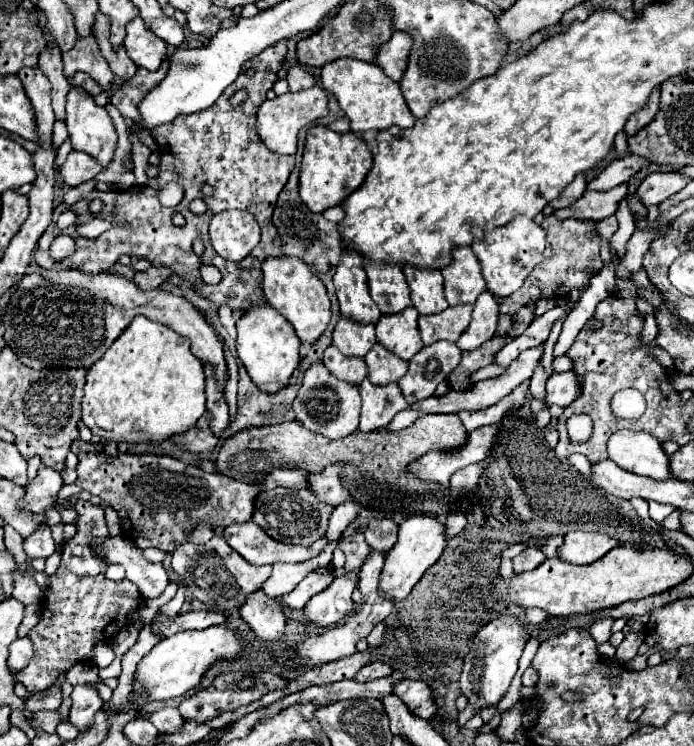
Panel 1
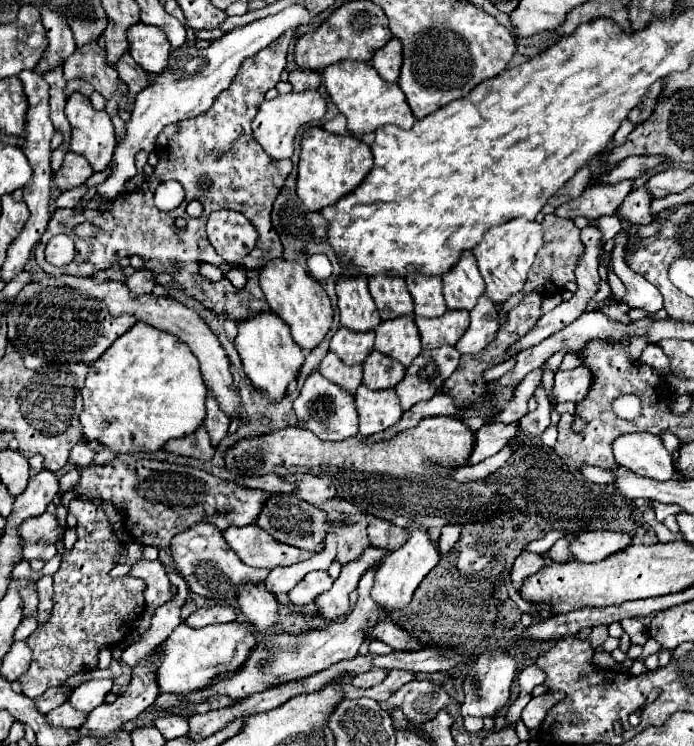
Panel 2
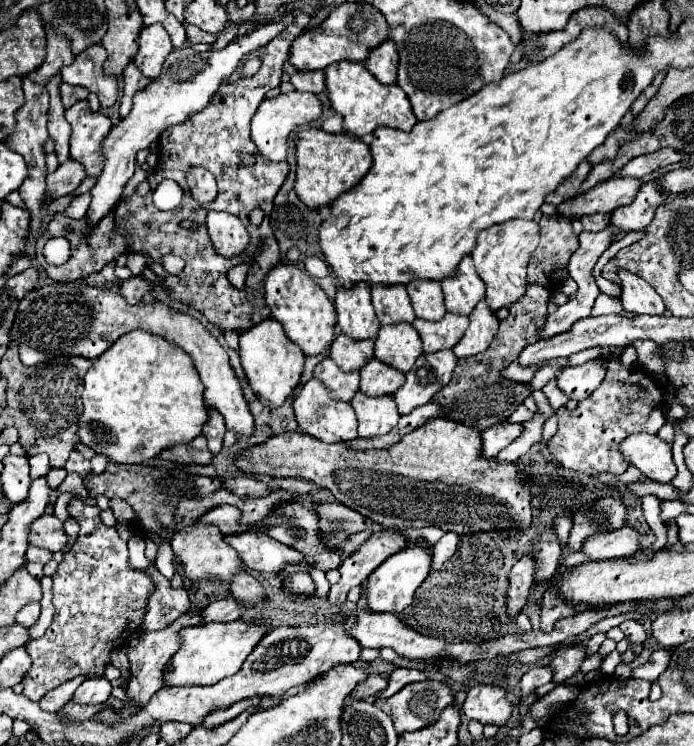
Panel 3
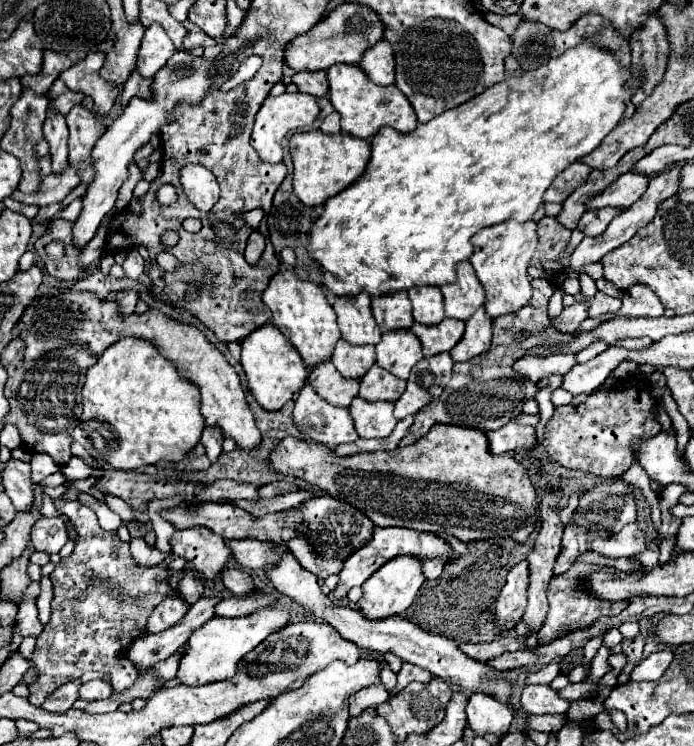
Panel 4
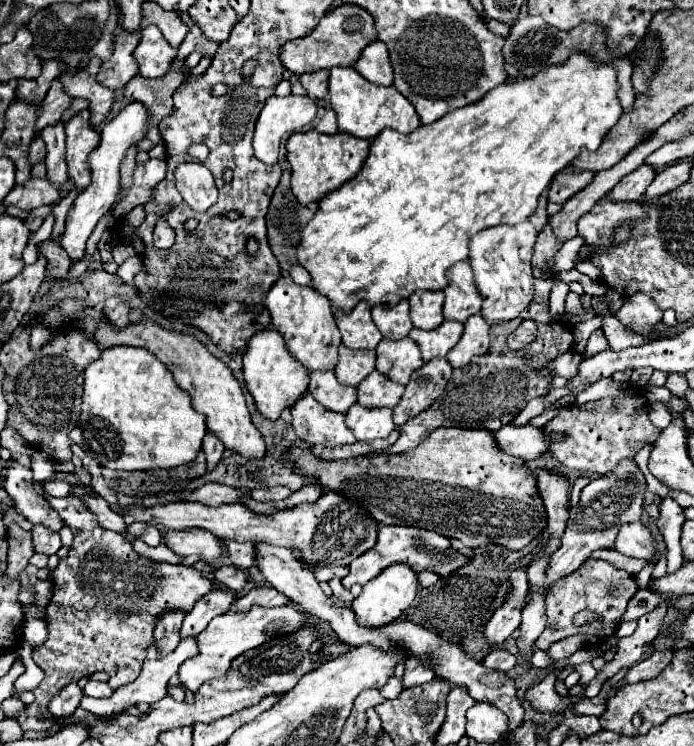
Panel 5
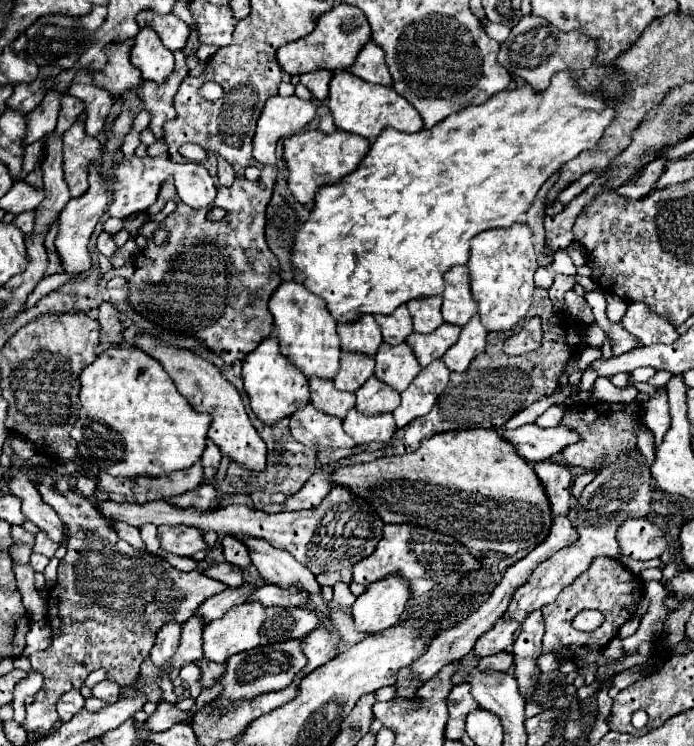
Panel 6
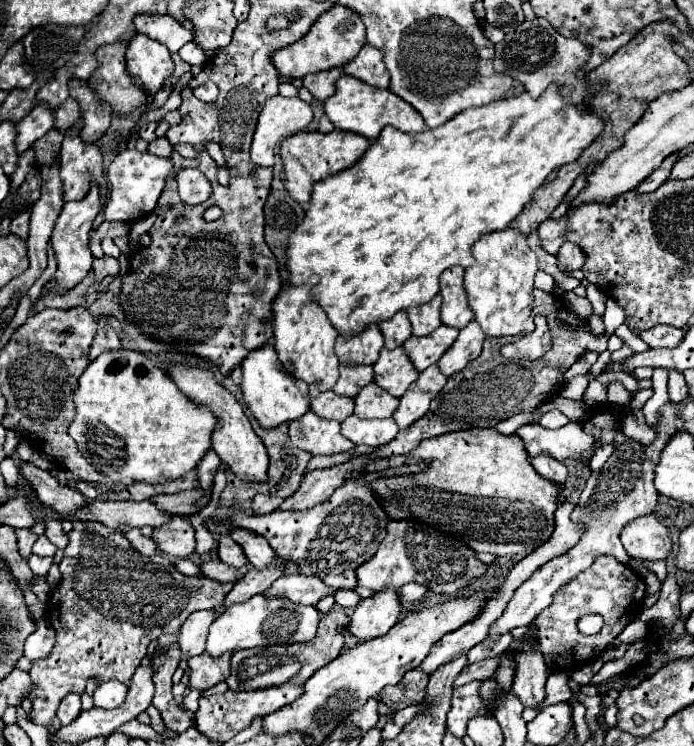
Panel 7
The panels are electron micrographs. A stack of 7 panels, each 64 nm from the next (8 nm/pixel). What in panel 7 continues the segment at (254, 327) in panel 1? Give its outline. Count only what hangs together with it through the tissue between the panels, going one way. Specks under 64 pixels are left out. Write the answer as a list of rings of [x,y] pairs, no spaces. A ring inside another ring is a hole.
[[[266,344],[264,348],[256,348],[256,352],[250,352],[240,368],[242,368],[240,388],[244,394],[244,402],[262,428],[274,428],[282,422],[296,420],[310,408],[308,384],[288,376],[288,372],[284,370],[276,356],[276,350],[270,344]]]

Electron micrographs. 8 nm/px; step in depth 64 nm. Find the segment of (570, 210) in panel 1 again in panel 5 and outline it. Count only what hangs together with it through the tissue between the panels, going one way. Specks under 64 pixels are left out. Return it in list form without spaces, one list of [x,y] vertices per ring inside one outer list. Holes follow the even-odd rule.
[[[642,164],[636,172],[624,176],[624,178],[606,194],[606,198],[614,200],[614,202],[638,202],[638,200],[644,196],[648,184],[654,180],[654,176],[656,176],[654,170],[652,170],[650,166],[646,166],[646,164]]]

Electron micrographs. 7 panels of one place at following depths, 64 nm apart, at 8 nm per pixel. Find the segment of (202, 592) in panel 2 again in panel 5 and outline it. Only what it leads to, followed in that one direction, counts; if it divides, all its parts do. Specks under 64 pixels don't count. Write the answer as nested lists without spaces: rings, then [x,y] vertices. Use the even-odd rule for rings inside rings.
[[[190,528],[184,532],[166,530],[166,546],[178,556],[198,554],[198,558],[206,564],[214,564],[222,554],[220,538],[212,536],[204,528]]]

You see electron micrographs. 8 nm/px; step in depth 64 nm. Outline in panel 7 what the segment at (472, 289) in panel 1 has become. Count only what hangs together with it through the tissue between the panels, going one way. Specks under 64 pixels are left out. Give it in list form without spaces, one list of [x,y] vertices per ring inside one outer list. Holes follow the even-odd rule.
[[[454,266],[440,276],[440,294],[442,294],[442,324],[464,328],[474,316],[468,308],[468,296],[464,292],[464,268]]]

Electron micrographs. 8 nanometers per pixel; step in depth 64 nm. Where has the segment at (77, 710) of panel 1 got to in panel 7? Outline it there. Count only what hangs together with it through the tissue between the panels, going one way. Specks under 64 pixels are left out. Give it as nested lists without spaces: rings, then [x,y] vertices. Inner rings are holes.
[[[108,680],[98,684],[96,692],[94,692],[94,706],[98,708],[116,708],[124,702],[128,688],[124,684],[120,684],[118,680]]]

